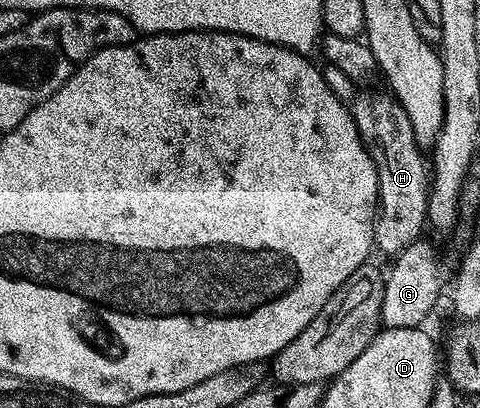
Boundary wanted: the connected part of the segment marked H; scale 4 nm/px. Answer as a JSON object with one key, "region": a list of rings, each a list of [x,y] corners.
{"region":[[[357,92],[350,102],[352,118],[360,132],[362,143],[374,159],[378,171],[378,195],[380,207],[376,210],[374,227],[375,248],[389,255],[401,253],[415,241],[421,240],[428,220],[428,186],[430,165],[425,150],[414,139],[414,127],[410,115],[402,111],[391,92]]]}

